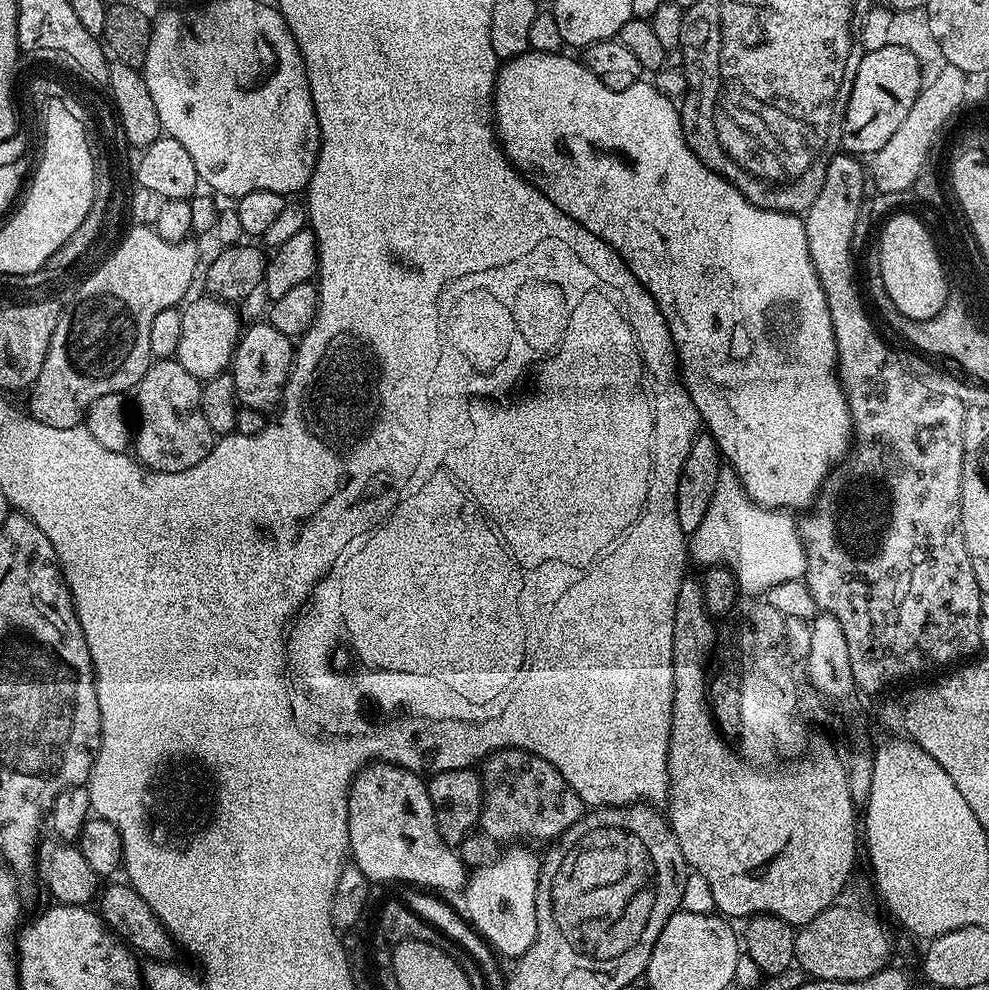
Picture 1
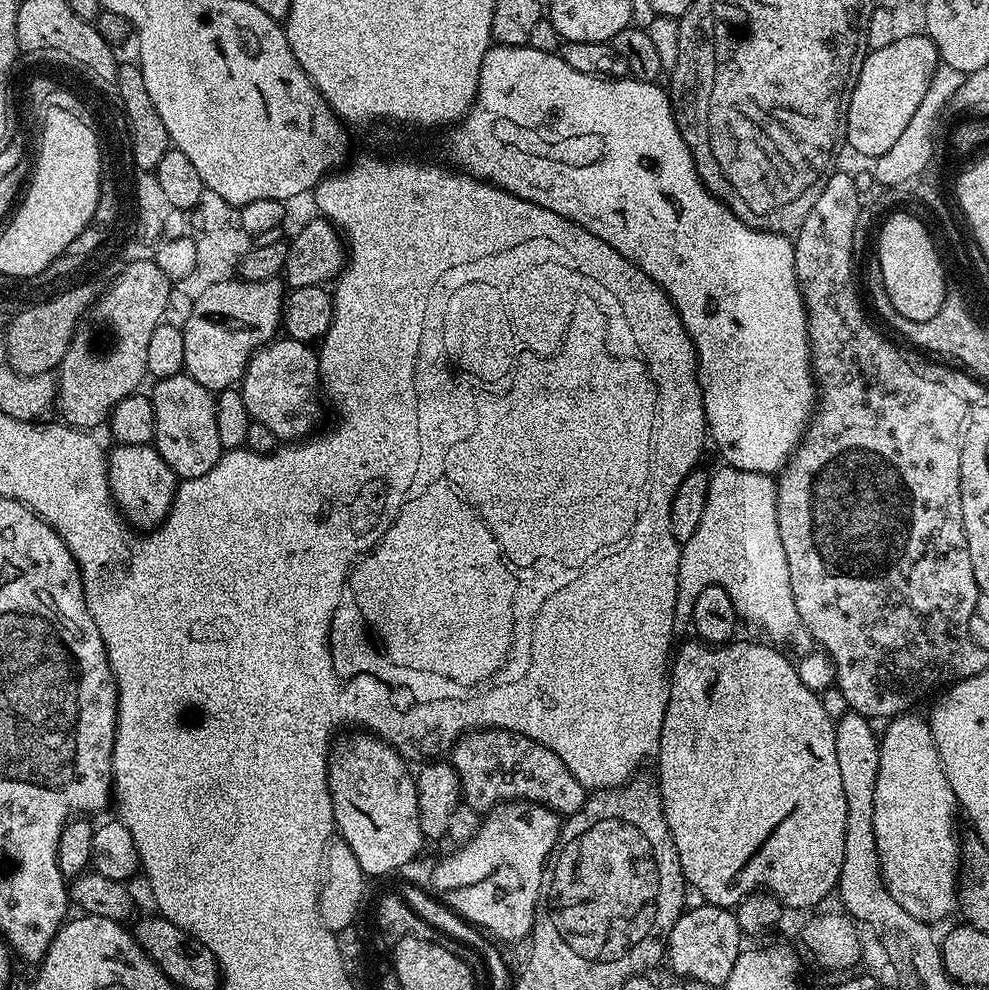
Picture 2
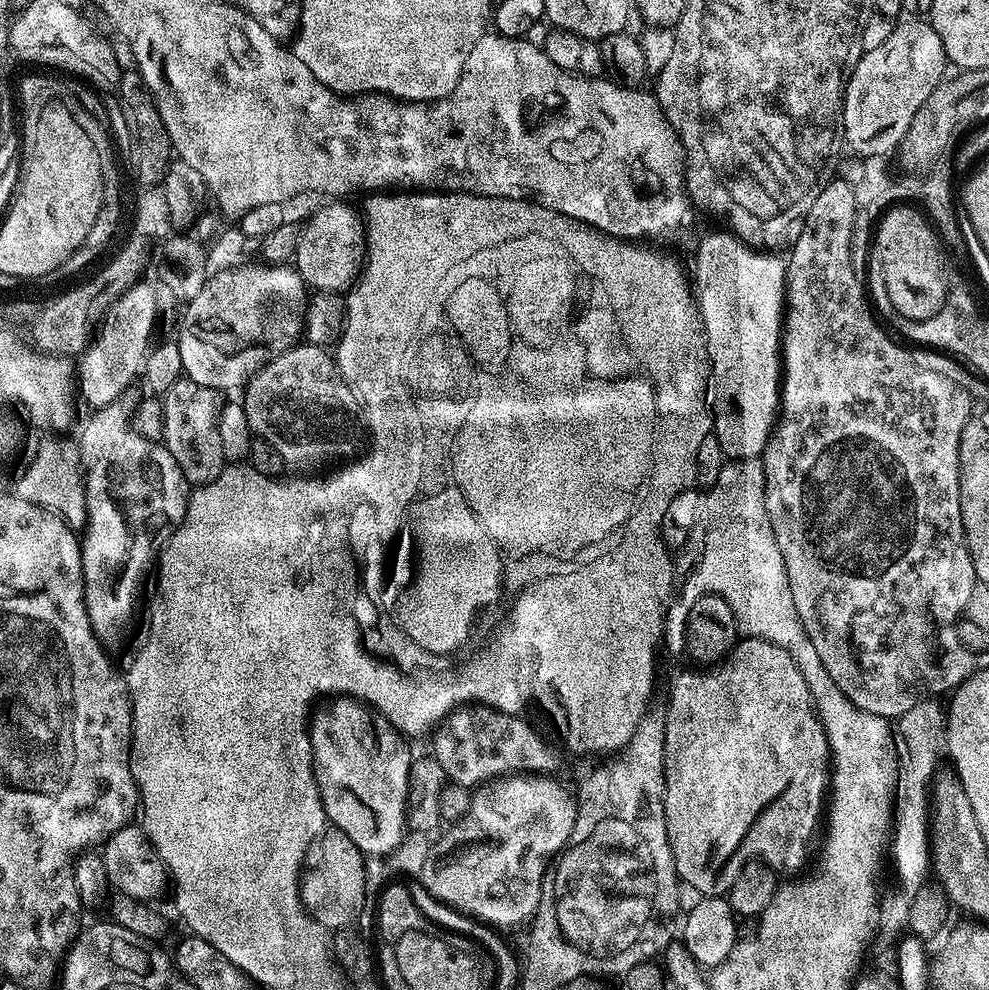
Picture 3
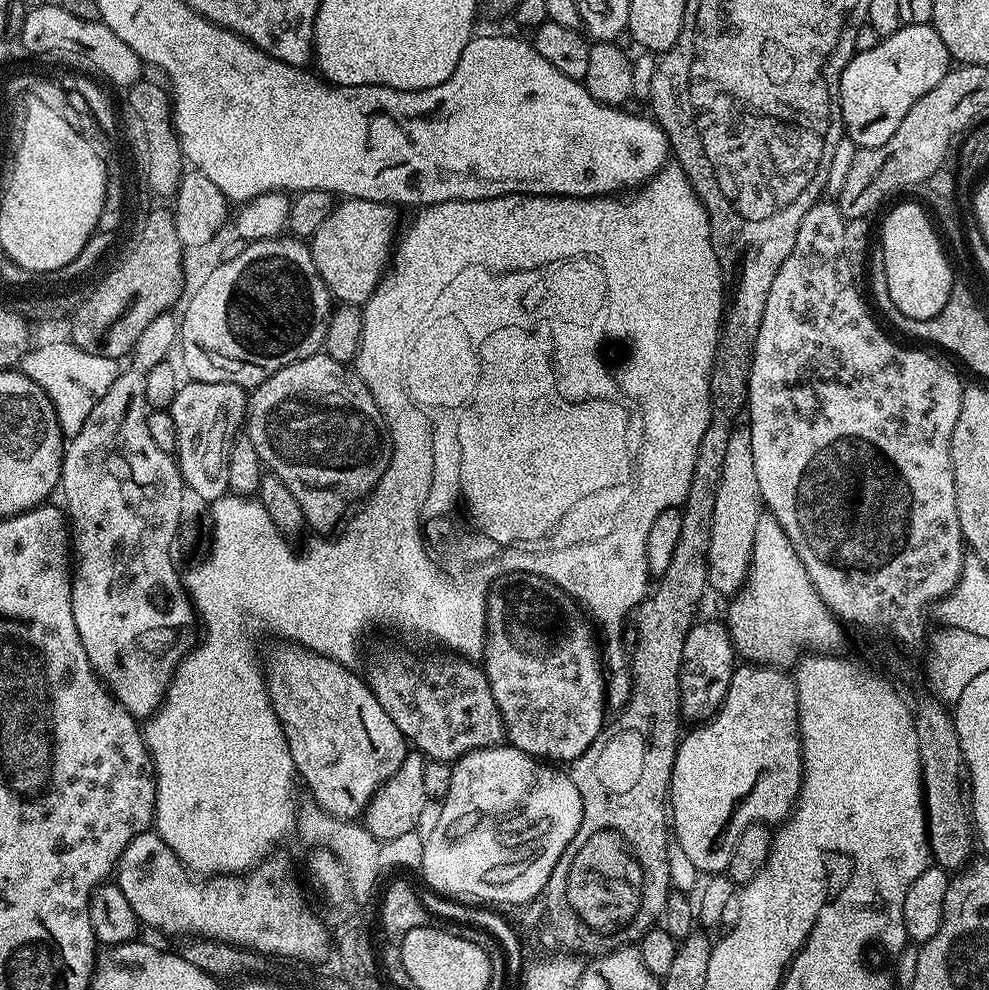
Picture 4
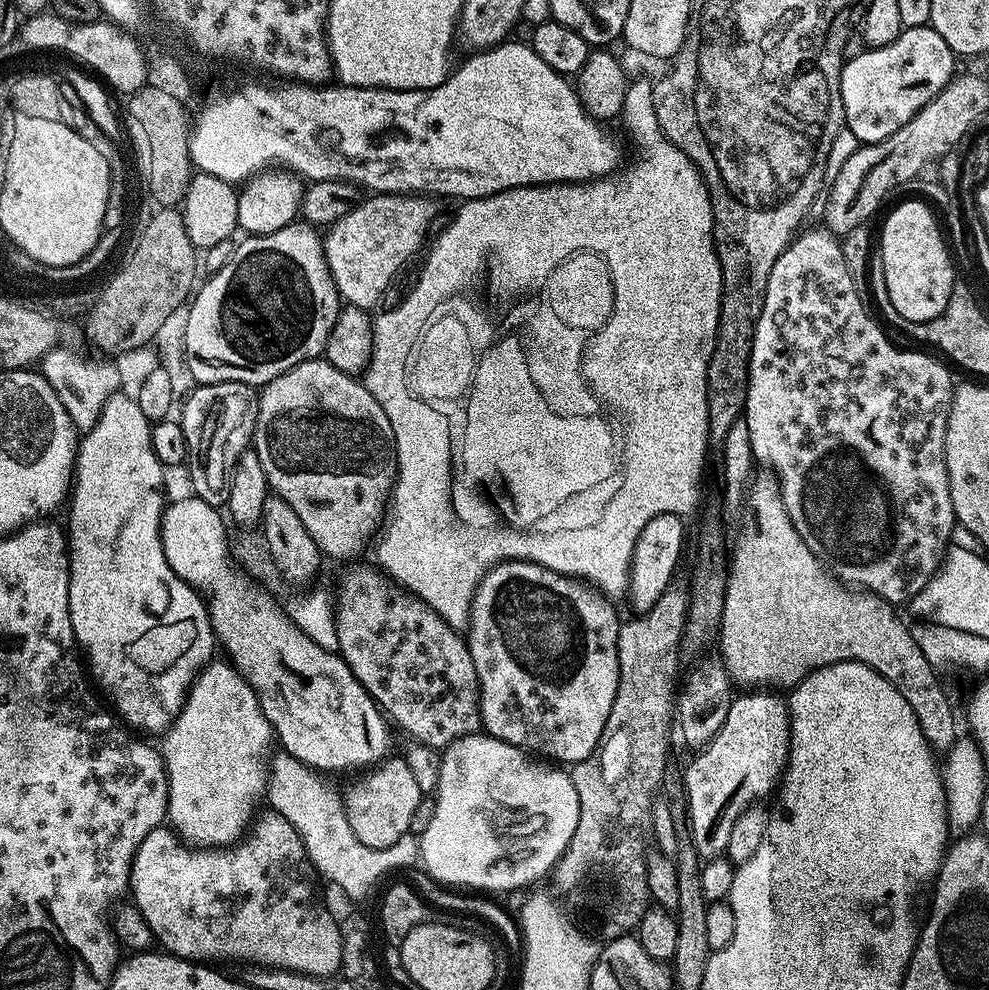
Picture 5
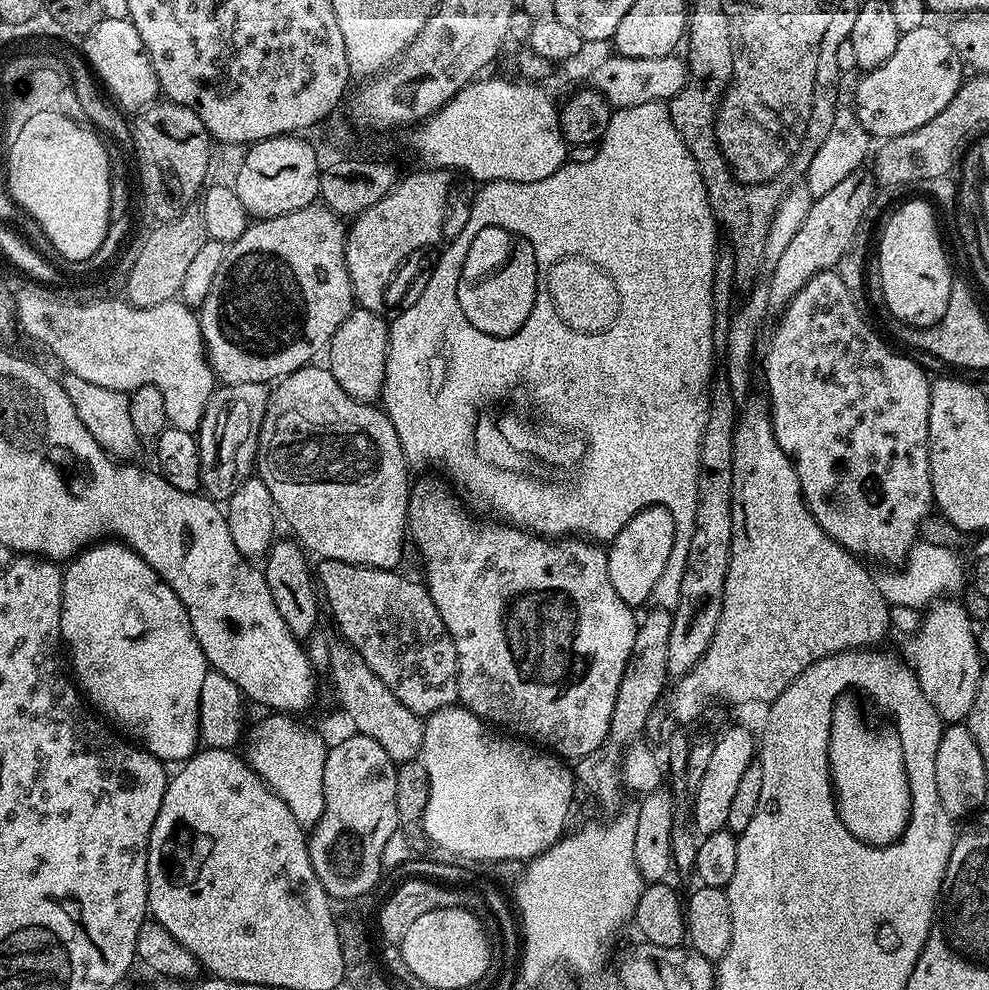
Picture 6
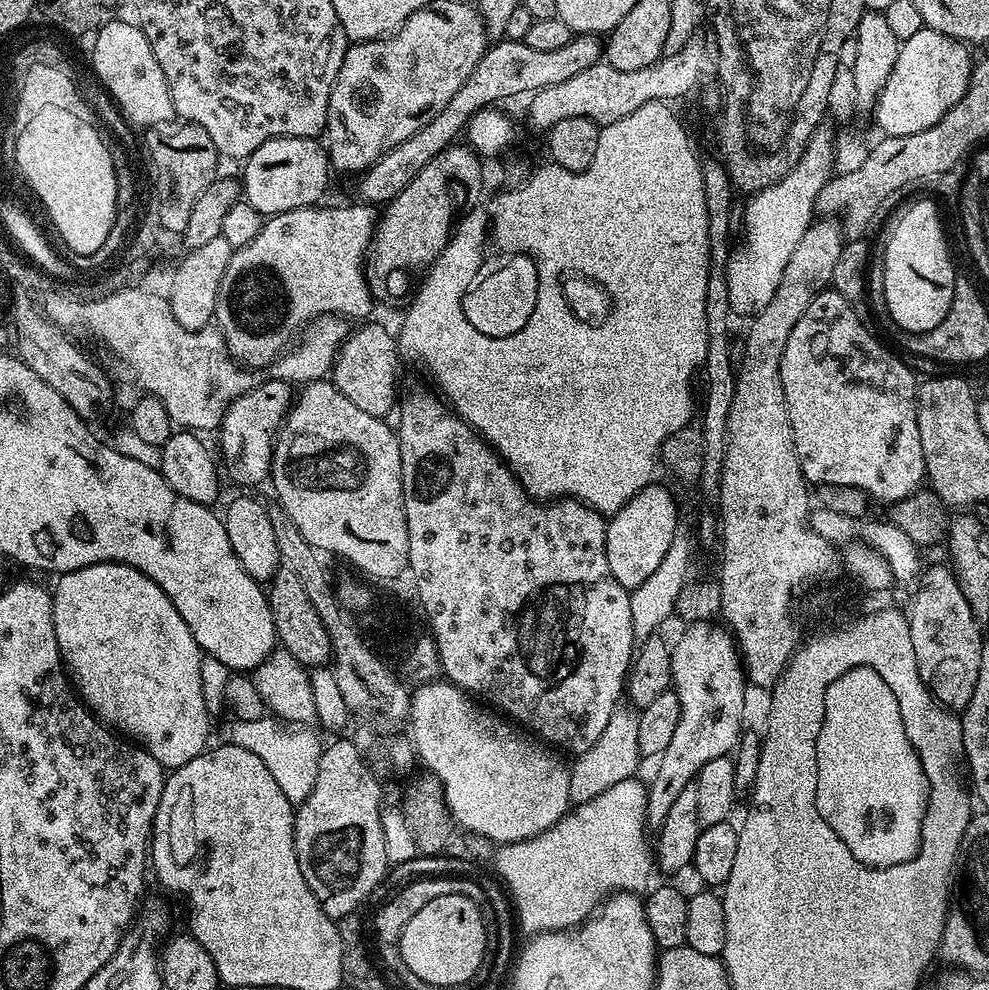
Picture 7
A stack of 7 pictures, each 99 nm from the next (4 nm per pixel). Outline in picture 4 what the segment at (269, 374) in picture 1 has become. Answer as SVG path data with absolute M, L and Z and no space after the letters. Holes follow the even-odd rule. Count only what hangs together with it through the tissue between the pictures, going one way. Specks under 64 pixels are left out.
M317 354L290 366L282 366L282 370L266 378L266 382L251 389L246 434L250 442L254 442L254 450L258 450L261 465L271 475L282 478L290 494L298 498L305 525L309 529L317 528L315 531L320 534L331 533L335 529L332 527L345 519L344 511L351 506L356 495L367 497L382 478L392 457L388 424L364 385L364 379L348 364L340 364L327 354Z

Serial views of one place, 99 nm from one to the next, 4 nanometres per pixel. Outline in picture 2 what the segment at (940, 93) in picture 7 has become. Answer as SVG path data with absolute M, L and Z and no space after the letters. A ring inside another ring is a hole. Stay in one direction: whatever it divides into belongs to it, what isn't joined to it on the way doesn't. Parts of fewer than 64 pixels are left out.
M927 34L902 37L882 49L869 51L858 74L852 96L848 99L846 144L860 156L875 158L886 154L914 118L941 58Z

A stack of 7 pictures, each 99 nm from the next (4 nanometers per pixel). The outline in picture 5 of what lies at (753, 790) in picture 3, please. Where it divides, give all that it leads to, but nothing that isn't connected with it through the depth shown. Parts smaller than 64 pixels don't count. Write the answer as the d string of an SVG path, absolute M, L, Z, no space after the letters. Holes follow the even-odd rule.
M776 694L740 695L733 699L722 730L703 751L691 757L692 765L682 772L688 791L686 819L692 844L702 858L727 853L730 830L738 814L752 803L763 801L763 796L777 787L788 757L787 703Z

